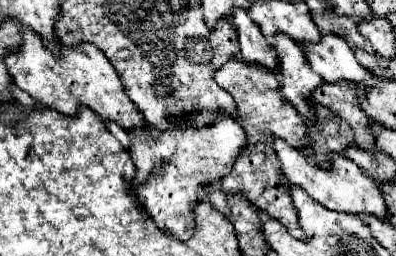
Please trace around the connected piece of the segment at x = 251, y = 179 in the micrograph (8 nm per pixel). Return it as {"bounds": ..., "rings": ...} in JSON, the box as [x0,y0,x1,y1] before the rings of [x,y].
{"bounds":[213,57,307,239],"rings":[[[231,57],[213,77],[235,99],[235,103],[237,103],[235,117],[247,135],[245,149],[235,159],[229,175],[223,175],[219,181],[221,189],[225,193],[241,191],[259,211],[267,211],[267,215],[279,219],[295,239],[305,239],[305,233],[297,225],[297,211],[285,189],[287,179],[283,177],[281,167],[277,165],[279,161],[273,153],[271,141],[269,141],[271,135],[275,135],[275,137],[289,141],[293,147],[303,149],[305,147],[303,139],[307,135],[305,121],[299,117],[295,107],[281,97],[277,75],[273,75],[273,71],[269,71],[257,63],[245,63],[237,57]]]}

